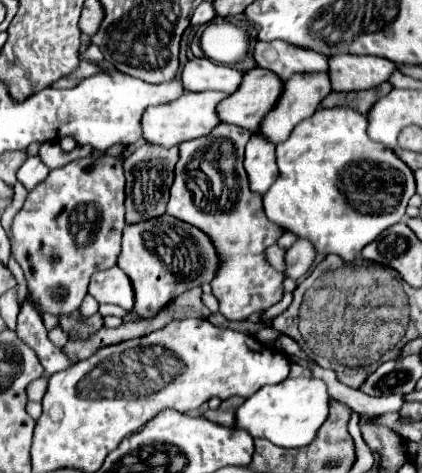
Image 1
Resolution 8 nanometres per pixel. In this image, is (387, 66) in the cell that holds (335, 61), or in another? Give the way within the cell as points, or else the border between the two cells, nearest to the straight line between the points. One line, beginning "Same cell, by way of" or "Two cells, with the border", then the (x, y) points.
Same cell, by way of (374, 65)

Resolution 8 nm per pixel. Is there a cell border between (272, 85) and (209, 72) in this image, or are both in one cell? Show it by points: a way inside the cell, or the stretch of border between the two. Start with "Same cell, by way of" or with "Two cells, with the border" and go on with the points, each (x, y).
Two cells, with the border (229, 95), (236, 92), (236, 90), (240, 87), (245, 72)

